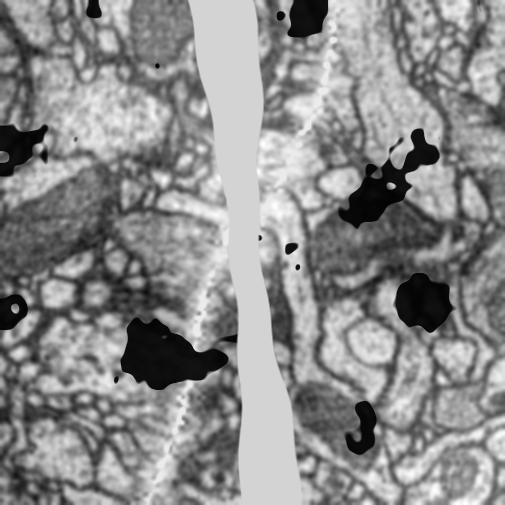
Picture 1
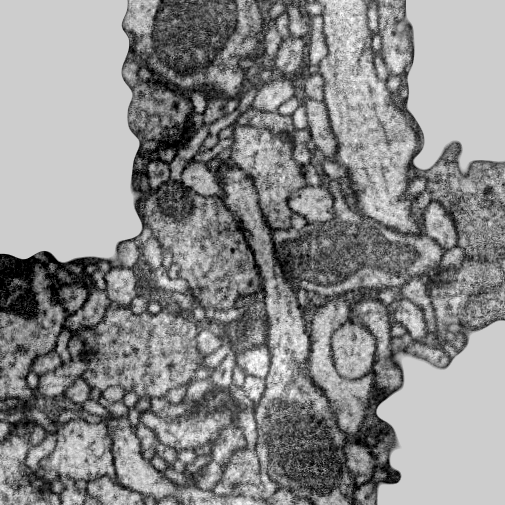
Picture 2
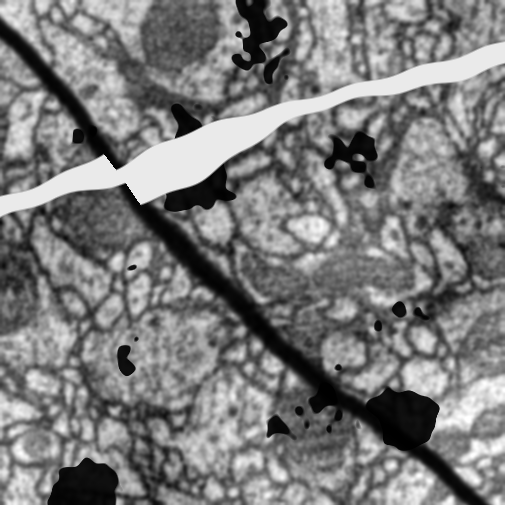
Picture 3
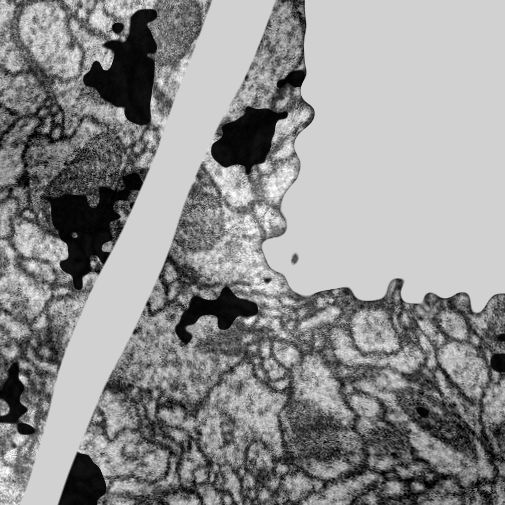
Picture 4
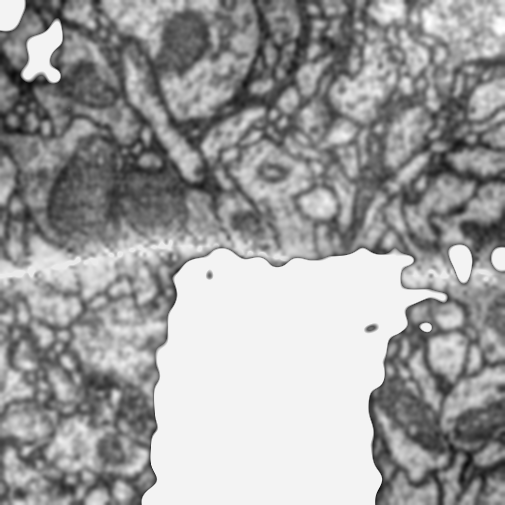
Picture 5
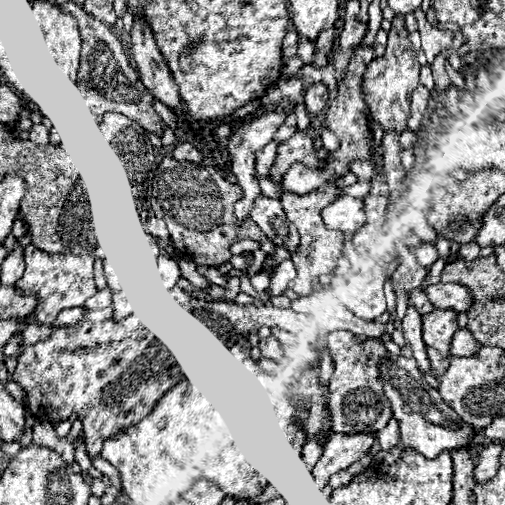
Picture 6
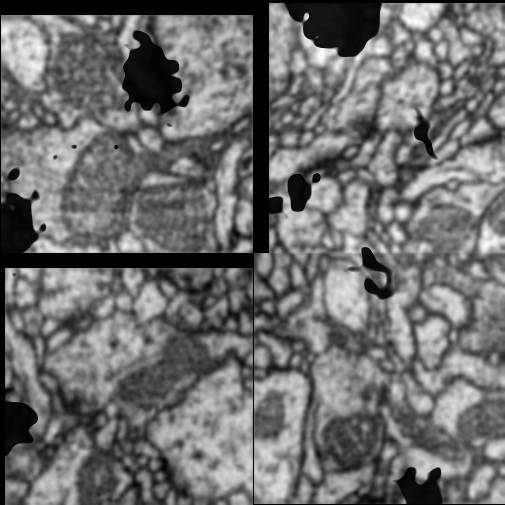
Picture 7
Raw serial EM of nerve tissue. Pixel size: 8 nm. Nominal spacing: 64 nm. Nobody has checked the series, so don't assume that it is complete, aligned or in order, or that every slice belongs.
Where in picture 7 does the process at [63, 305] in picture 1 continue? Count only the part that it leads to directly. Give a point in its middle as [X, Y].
[151, 305]

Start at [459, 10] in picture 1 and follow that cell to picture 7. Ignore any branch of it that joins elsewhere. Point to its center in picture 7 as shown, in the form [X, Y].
[422, 12]

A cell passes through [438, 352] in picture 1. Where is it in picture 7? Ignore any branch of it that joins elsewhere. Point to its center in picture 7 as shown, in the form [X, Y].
[432, 339]

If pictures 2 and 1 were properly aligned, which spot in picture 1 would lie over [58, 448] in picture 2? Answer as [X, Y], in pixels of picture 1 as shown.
[30, 447]

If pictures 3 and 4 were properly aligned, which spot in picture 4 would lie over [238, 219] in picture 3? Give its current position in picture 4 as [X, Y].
[267, 198]

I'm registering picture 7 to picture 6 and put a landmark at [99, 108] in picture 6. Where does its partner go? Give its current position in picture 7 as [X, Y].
[70, 118]

